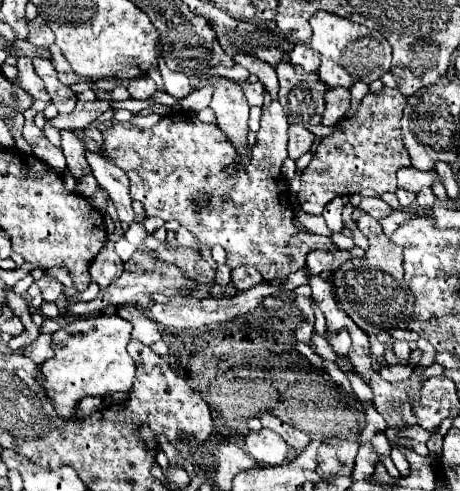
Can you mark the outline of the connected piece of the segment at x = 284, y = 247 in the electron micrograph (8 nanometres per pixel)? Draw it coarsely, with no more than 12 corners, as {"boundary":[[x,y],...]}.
{"boundary":[[262,109],[247,172],[217,124],[111,126],[147,217],[227,266],[287,280],[331,238],[293,222],[287,114]]}

